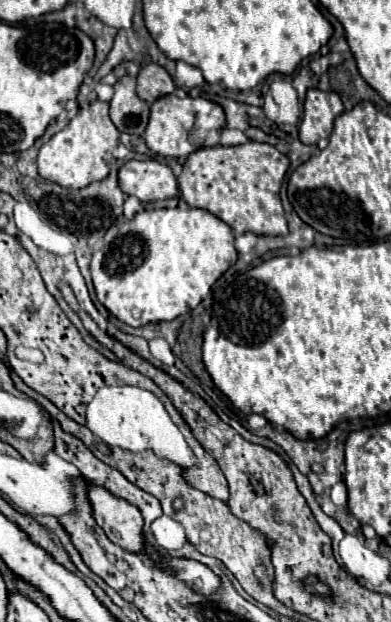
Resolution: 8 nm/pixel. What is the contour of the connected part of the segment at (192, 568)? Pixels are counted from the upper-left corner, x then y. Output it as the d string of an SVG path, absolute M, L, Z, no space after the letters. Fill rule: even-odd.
M168 558L166 562L172 564L178 578L194 586L194 590L198 590L200 594L212 594L220 586L220 578L208 566L202 566L200 562L182 560L182 558Z

